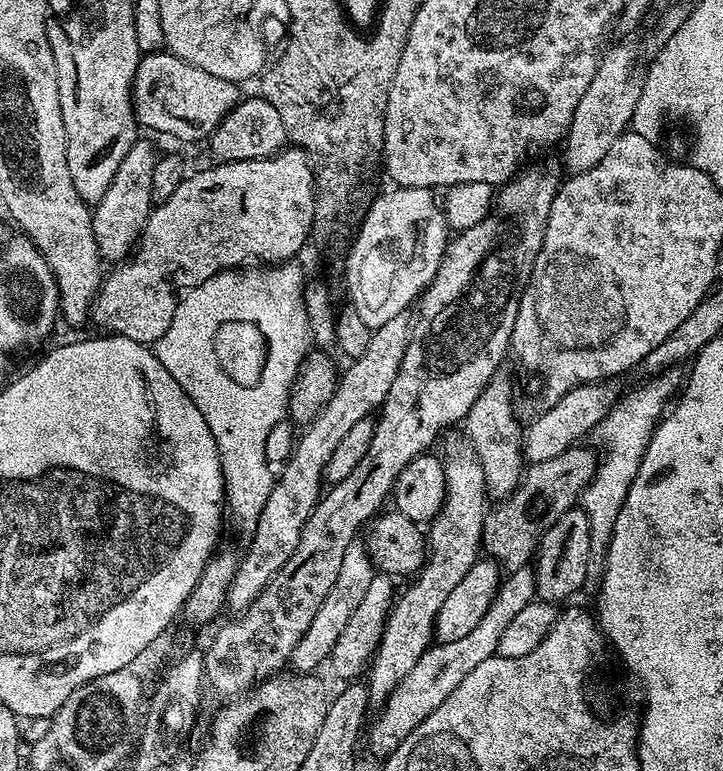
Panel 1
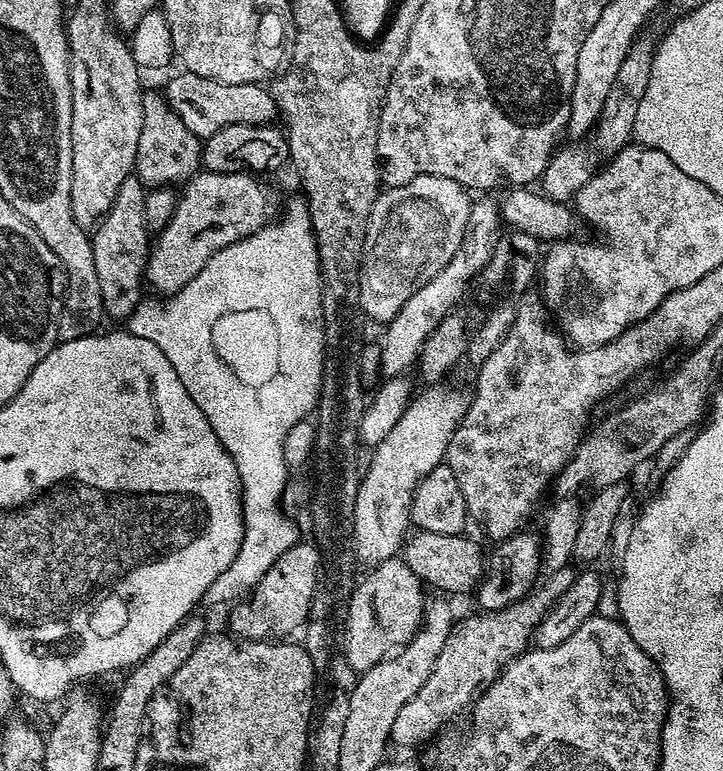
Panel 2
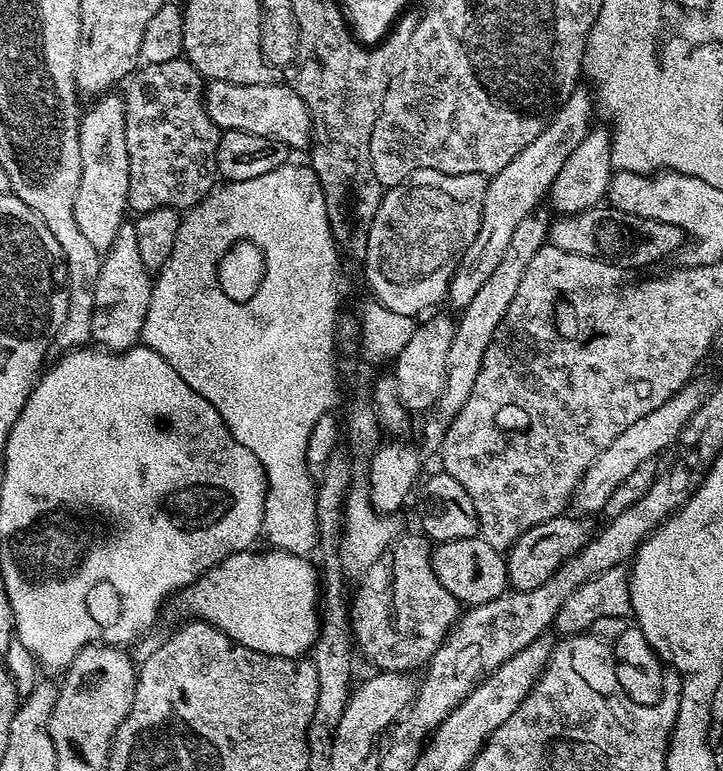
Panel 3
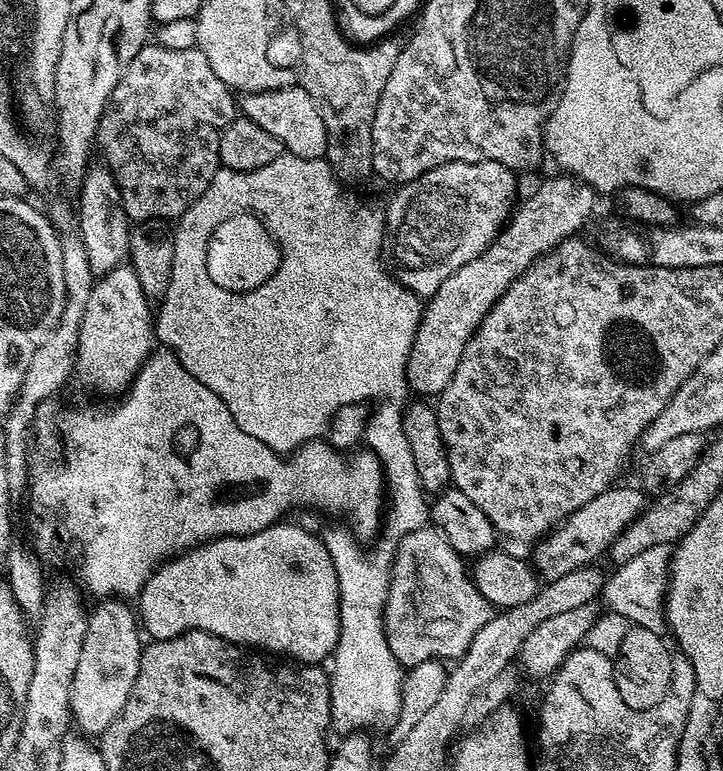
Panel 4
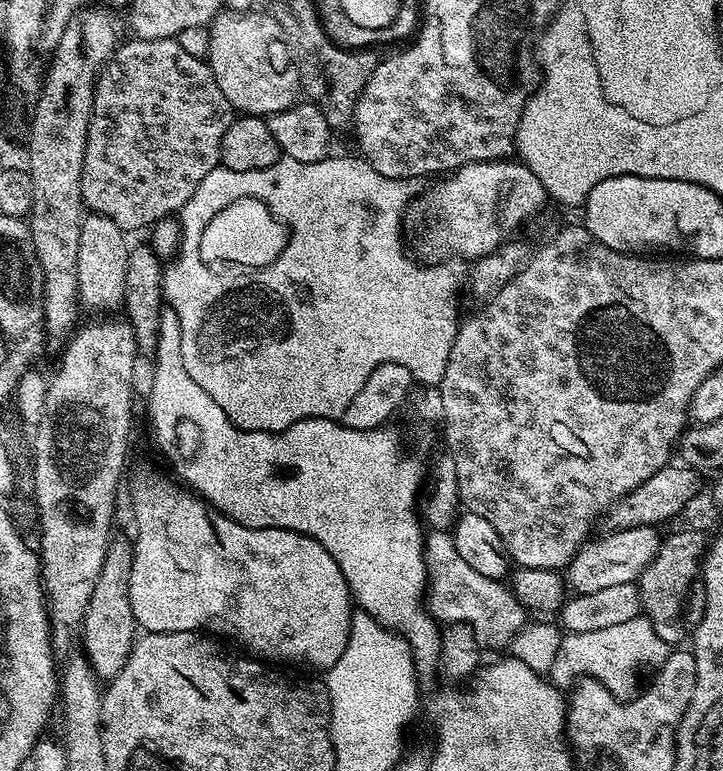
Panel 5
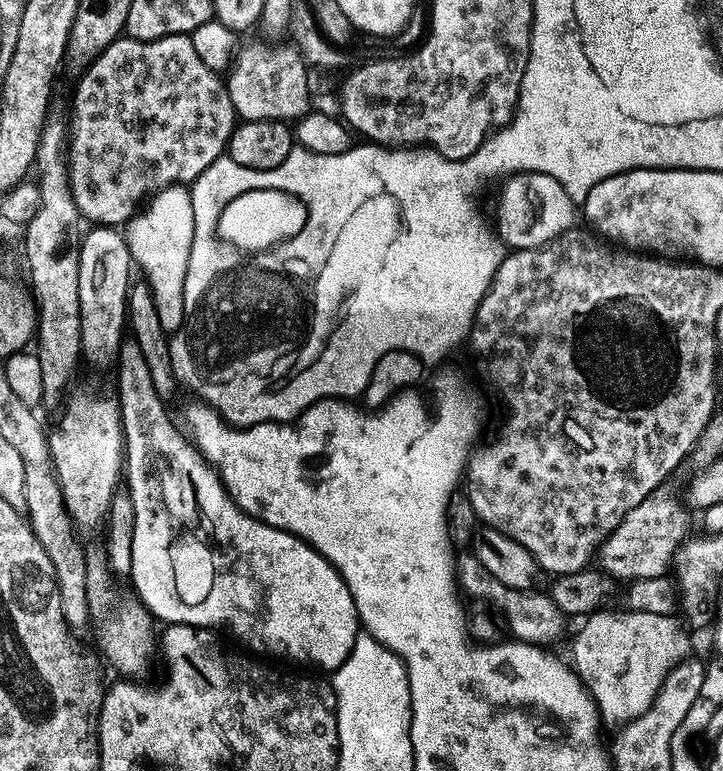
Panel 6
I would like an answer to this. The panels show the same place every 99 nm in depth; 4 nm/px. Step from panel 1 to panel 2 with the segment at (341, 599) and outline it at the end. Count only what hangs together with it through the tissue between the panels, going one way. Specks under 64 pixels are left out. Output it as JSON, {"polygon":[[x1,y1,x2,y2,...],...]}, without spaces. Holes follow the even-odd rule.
{"polygon":[[432,384,428,390,420,391,408,403,408,408,403,412,402,418,394,424,392,430,376,448,371,451,368,469,363,469,360,489,354,502,354,514,352,515,352,530,350,544,356,551,356,556,367,566,381,564,383,560,391,560,401,551,406,533,412,524,411,504,415,496,416,487,426,475,430,474,436,466,443,463,447,457,450,438,454,430,460,425,468,408,469,399,454,388,443,389,443,385]]}

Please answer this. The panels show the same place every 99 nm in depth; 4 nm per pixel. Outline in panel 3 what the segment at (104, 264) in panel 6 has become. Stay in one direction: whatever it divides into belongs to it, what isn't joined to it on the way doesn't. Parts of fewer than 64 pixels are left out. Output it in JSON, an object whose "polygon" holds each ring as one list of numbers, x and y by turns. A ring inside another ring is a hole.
{"polygon":[[105,94,89,104,92,105,83,109,78,130,82,174,78,178,78,194,74,194,74,222,78,222,78,230,82,230,90,246,103,254,111,248,114,238,118,238,118,230,126,222,130,158,126,150,123,95]]}

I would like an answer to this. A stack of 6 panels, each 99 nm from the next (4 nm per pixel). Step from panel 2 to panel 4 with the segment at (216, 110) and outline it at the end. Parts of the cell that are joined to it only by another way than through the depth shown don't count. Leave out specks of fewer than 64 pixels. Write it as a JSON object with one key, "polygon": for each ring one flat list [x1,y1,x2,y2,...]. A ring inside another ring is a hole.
{"polygon":[[280,87,269,92,246,92,239,97,238,108,250,122,255,122,256,125,262,126,262,130,274,134,274,138,282,142,287,155,318,160,328,151,326,126,310,94,302,87]]}

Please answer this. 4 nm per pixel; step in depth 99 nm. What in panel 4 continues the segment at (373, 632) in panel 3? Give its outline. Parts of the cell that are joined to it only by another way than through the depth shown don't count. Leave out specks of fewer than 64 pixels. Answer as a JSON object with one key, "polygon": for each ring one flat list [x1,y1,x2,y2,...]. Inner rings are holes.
{"polygon":[[437,527,414,530,395,541,394,548,396,553,390,556,388,597,384,606,384,633,394,658,405,669,427,660,443,658,448,662,455,661,464,655,470,642,474,642,474,634,478,634,478,630,490,622,494,614,493,604,477,590,465,557,454,550]]}

